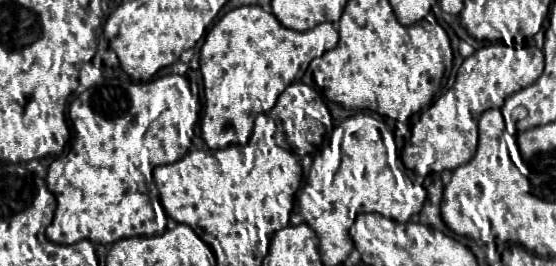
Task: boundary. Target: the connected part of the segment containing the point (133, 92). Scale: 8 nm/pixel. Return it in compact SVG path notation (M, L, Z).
M171 74L171 76L158 77L157 80L149 80L149 82L131 82L131 80L117 80L115 78L115 80L107 80L101 86L93 86L93 88L85 90L83 94L79 94L71 102L71 106L69 106L69 118L71 118L71 124L73 124L73 130L75 130L75 138L73 138L73 144L71 144L71 150L69 150L67 156L60 156L58 160L55 160L49 166L49 172L47 172L47 186L49 186L49 190L57 198L57 212L55 212L53 224L50 224L45 232L51 242L57 242L57 244L75 244L79 240L91 240L91 242L97 240L101 244L111 244L111 242L117 242L117 240L129 238L129 236L153 236L162 234L165 231L168 222L166 211L164 211L165 209L161 204L160 198L157 198L159 196L150 193L147 187L152 183L152 172L156 166L177 162L191 148L191 138L193 138L195 124L199 122L199 112L202 111L202 104L199 102L199 98L191 92L189 80L202 79L199 74L195 75L193 79L187 75L177 76L177 74Z

